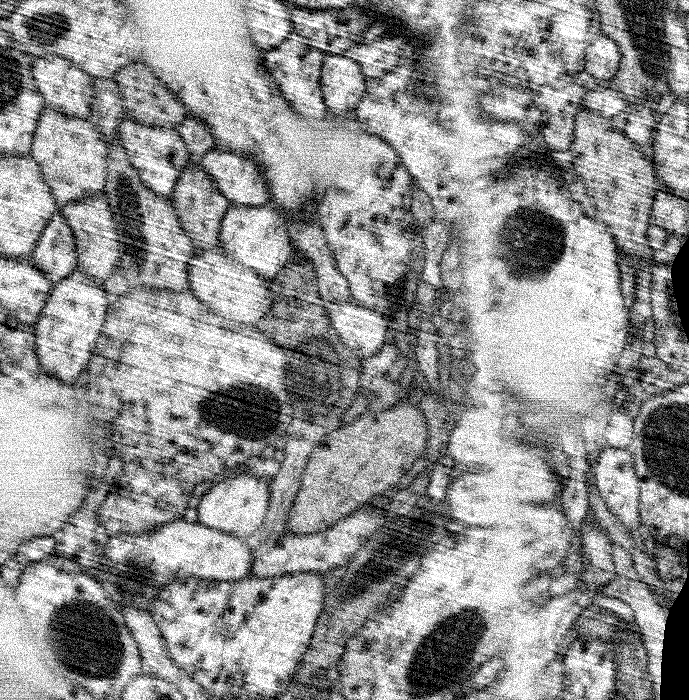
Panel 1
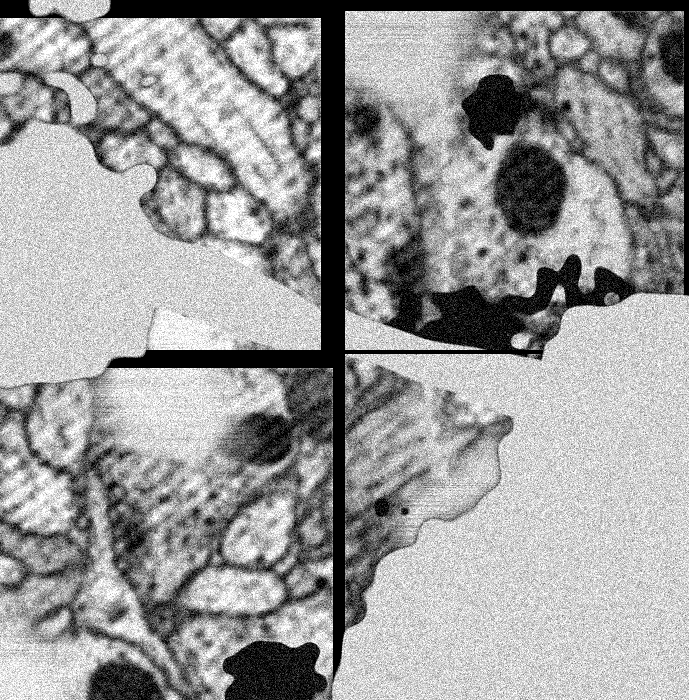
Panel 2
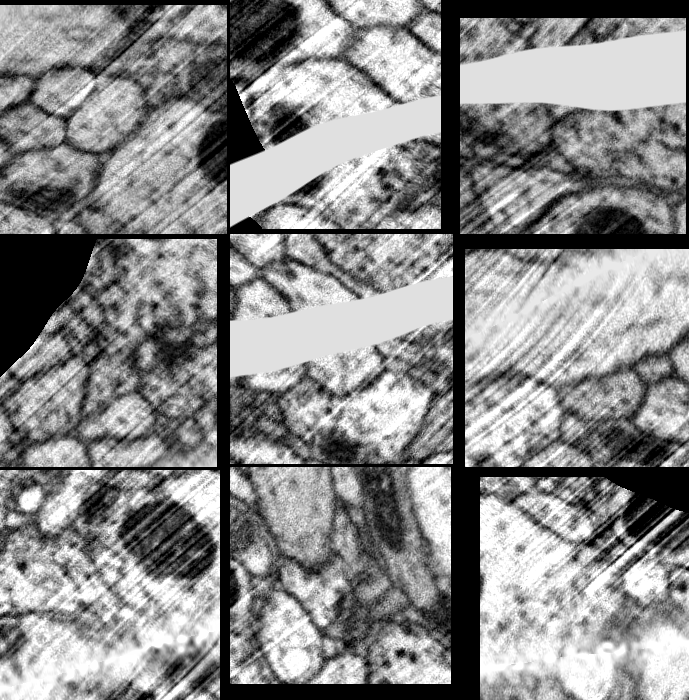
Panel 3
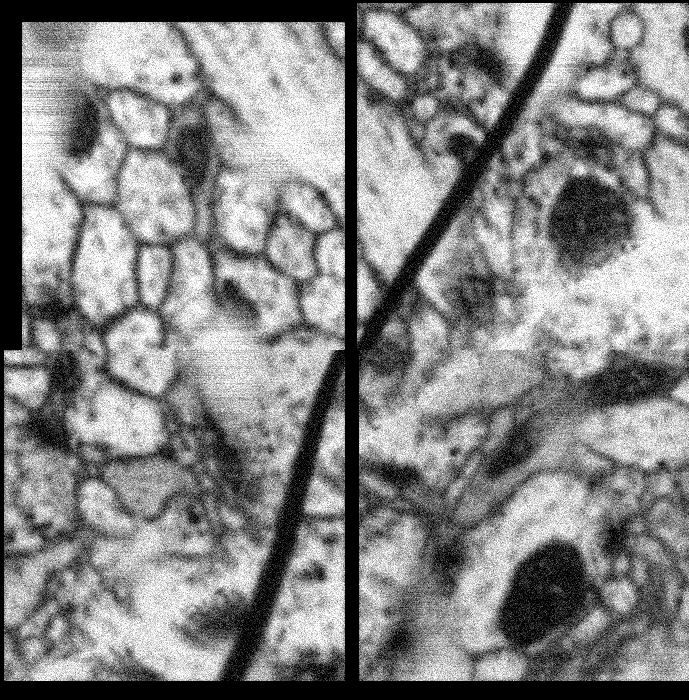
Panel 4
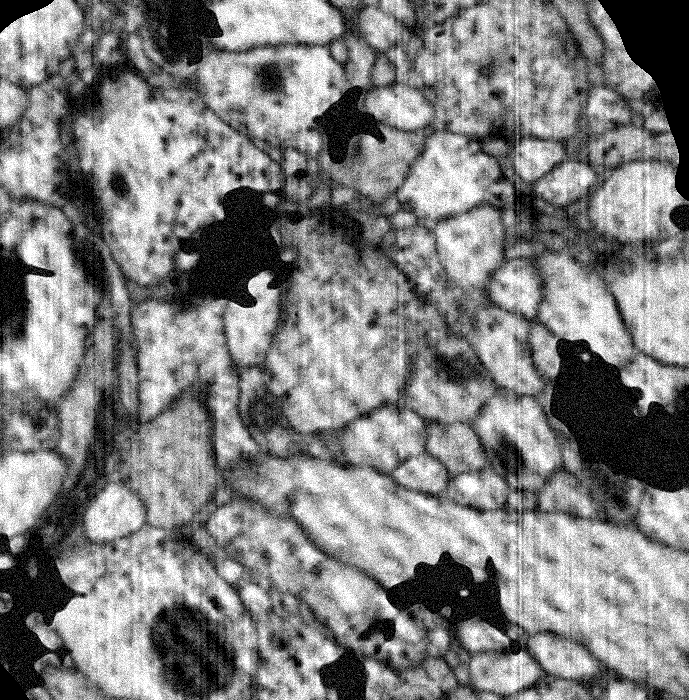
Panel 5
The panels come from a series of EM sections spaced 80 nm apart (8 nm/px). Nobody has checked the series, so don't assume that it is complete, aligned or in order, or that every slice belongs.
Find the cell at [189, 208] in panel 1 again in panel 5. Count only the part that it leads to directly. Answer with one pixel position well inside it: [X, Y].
[458, 447]

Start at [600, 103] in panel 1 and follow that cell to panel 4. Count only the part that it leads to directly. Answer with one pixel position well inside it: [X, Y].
[607, 86]

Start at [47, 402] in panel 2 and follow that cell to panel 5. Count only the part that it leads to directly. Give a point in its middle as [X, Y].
[469, 246]

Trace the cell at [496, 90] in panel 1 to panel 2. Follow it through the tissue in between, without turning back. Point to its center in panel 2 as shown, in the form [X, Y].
[496, 40]

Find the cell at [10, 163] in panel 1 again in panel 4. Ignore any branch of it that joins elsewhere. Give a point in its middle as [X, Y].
[105, 275]

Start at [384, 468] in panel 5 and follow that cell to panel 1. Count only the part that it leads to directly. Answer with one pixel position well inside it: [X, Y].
[238, 294]

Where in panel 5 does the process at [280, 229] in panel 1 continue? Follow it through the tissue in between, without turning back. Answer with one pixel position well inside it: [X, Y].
[423, 474]

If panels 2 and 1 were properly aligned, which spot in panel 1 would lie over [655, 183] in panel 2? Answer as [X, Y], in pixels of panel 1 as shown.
[659, 254]

